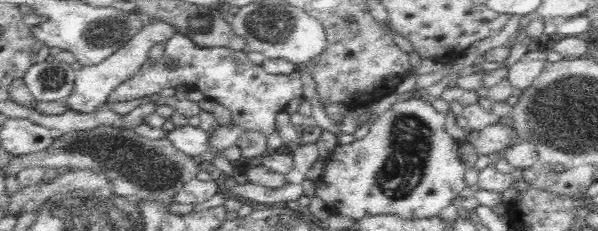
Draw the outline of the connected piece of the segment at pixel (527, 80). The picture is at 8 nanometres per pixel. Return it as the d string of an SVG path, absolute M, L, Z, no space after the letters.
M528 51L508 68L508 79L513 88L525 90L545 70L548 63L545 52Z

